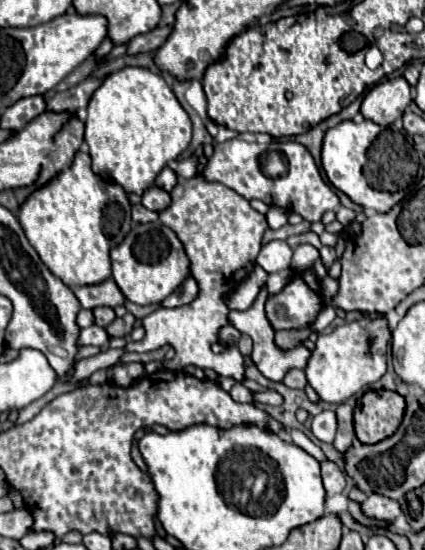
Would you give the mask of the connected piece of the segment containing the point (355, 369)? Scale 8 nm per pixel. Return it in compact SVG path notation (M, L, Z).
M365 315L353 323L337 325L331 333L319 335L315 349L305 365L307 383L327 403L343 403L361 387L379 381L387 371L387 347L391 341L391 327L385 317Z

